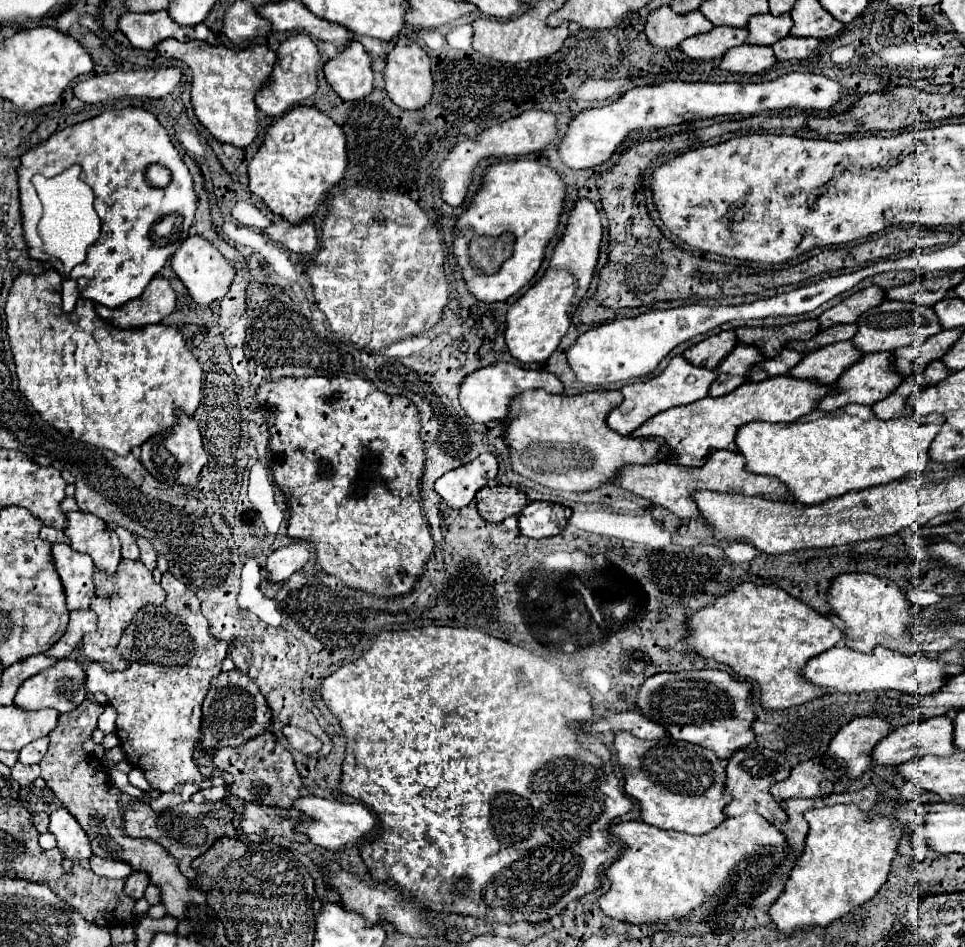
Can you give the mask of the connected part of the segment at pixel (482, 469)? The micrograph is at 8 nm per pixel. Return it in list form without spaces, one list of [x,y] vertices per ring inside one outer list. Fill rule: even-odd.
[[[480,454],[470,464],[464,464],[452,472],[440,476],[434,484],[442,500],[452,508],[468,506],[476,492],[488,486],[498,474],[498,460],[494,454]]]

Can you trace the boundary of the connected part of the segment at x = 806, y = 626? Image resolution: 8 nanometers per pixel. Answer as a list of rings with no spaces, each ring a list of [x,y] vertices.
[[[744,582],[718,596],[706,608],[700,608],[686,622],[686,628],[686,644],[692,652],[722,662],[738,676],[758,682],[762,706],[770,710],[786,710],[822,696],[820,686],[806,682],[800,676],[800,668],[810,658],[844,640],[842,630],[828,618],[792,598],[782,588],[756,586],[752,582]]]

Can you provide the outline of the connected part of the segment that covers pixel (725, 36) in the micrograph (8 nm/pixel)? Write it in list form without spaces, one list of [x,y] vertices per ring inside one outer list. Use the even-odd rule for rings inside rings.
[[[714,26],[706,34],[696,34],[680,42],[680,50],[694,60],[712,60],[724,56],[726,50],[744,44],[748,38],[746,28]]]

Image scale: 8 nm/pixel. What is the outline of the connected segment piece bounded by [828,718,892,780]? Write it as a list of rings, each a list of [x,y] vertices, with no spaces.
[[[854,718],[850,724],[842,726],[842,730],[838,730],[838,734],[832,738],[832,742],[828,746],[828,756],[842,762],[842,766],[846,768],[848,778],[856,780],[872,766],[870,754],[872,754],[874,746],[882,738],[886,738],[890,732],[892,732],[892,726],[886,720],[880,720],[880,718]]]

